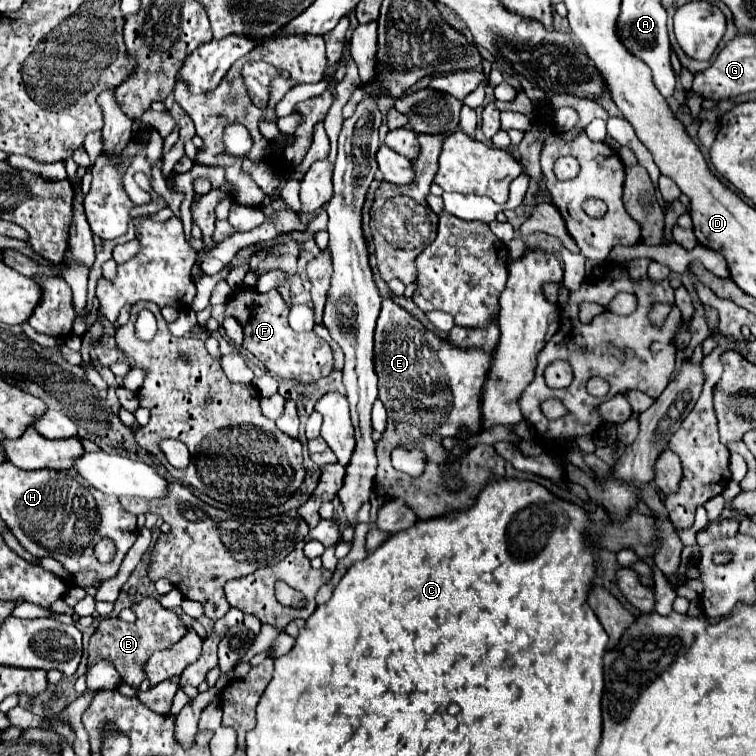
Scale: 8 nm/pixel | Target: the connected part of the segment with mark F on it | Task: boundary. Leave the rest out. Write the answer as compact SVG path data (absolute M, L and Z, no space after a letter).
M252 289L238 291L226 303L226 317L234 317L244 327L242 347L250 351L256 359L260 359L266 365L266 369L276 377L312 383L332 373L330 345L314 331L296 333L288 325L288 305L276 289L268 293L256 293Z

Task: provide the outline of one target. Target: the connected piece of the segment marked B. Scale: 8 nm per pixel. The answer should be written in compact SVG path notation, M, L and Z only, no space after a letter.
M144 599L140 603L136 603L134 607L136 613L136 621L134 623L124 623L116 617L106 617L100 621L96 633L90 637L90 647L88 647L88 665L104 659L110 661L116 671L120 673L122 681L132 685L134 689L140 687L140 683L144 681L144 671L142 665L144 661L156 651L156 649L168 649L172 647L176 641L180 641L186 635L186 625L182 623L182 619L170 611L164 609L156 599Z

